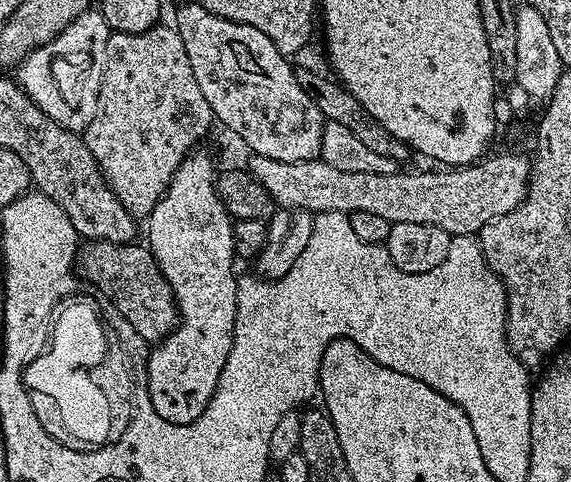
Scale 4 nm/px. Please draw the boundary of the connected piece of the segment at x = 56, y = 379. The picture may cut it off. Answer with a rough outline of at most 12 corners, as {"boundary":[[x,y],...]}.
{"boundary":[[79,294],[26,386],[71,441],[115,444],[126,372]]}

